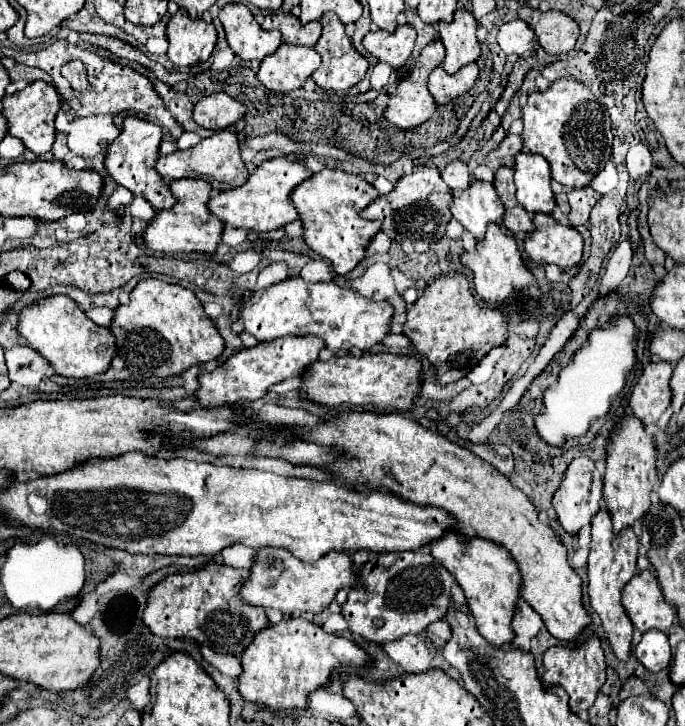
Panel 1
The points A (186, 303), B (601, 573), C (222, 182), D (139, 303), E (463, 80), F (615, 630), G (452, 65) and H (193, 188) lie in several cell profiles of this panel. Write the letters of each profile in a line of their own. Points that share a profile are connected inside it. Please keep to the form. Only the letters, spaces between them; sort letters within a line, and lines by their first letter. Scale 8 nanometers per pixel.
A D
B F
C
E
G
H

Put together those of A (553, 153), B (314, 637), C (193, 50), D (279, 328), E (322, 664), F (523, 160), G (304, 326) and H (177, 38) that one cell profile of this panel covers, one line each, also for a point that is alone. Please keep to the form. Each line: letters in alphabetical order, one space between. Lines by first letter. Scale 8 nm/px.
A
B E
C H
D G
F

